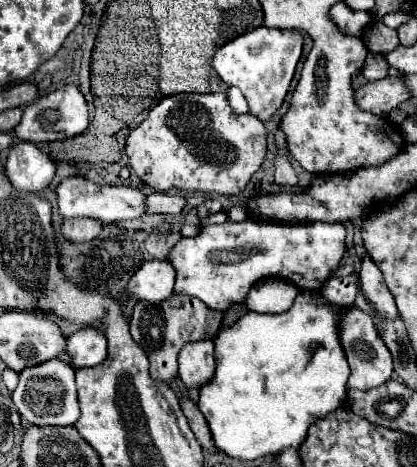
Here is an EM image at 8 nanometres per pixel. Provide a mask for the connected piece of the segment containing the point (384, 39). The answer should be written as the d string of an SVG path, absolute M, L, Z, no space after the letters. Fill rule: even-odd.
M382 22L372 24L364 32L364 42L366 42L368 50L376 52L376 54L388 54L388 52L392 52L392 50L396 50L400 46L396 30L386 28Z

